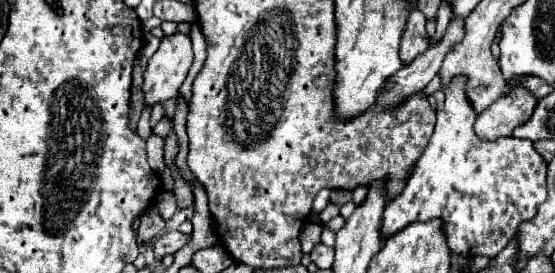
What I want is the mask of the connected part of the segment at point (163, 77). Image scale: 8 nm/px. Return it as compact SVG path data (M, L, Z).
M176 32L162 38L160 48L148 60L144 72L144 106L152 108L158 102L174 98L192 66L192 58L190 36Z

